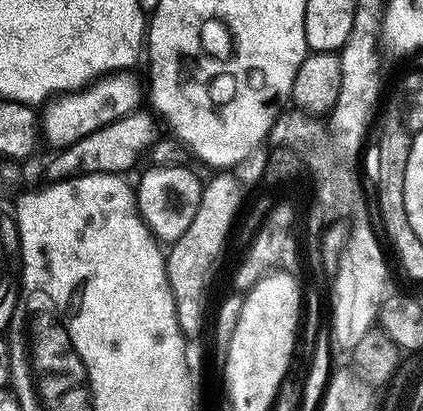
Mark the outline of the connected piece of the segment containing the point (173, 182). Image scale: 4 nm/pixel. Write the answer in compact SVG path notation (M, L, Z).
M183 163L149 167L149 172L141 174L140 185L135 185L136 211L157 241L175 242L182 238L182 234L186 234L190 222L194 222L194 214L198 210L204 190L202 180L184 167Z

